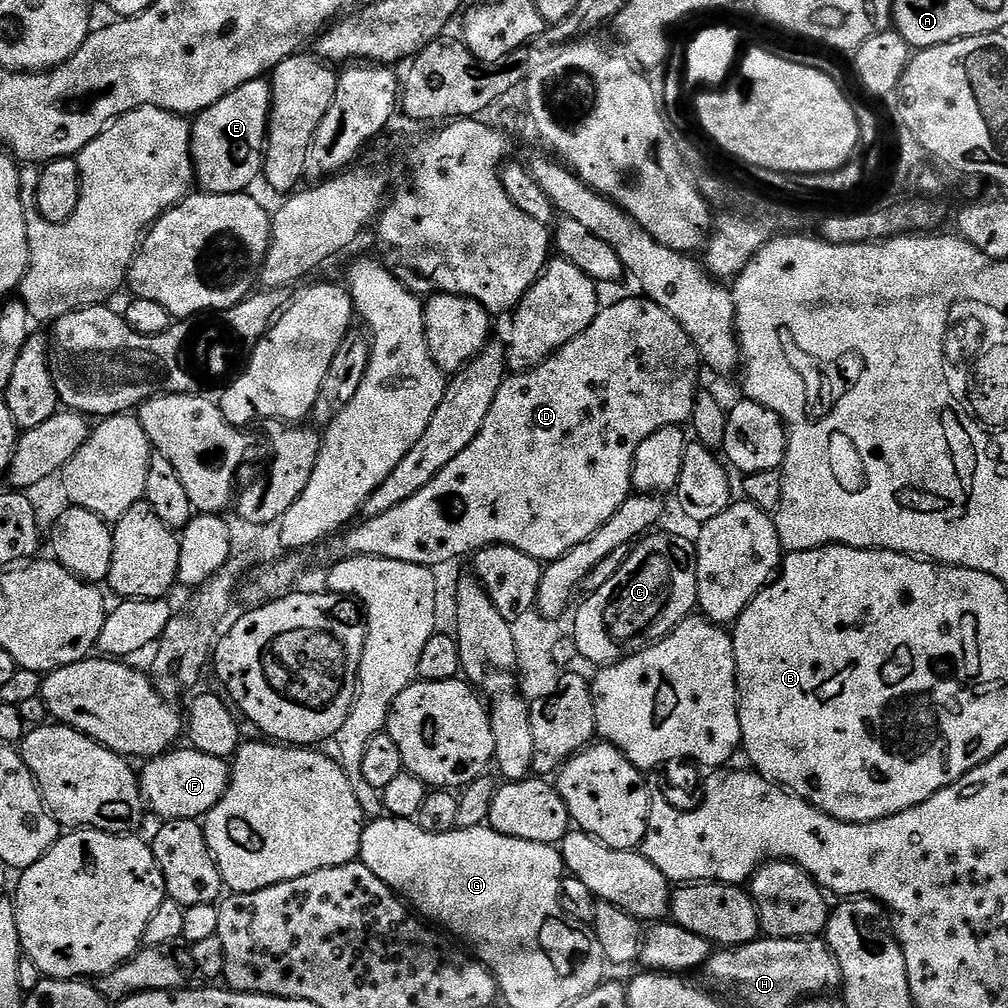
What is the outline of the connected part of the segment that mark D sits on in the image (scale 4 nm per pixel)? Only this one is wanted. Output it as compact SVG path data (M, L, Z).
M647 298L639 299L620 300L609 308L608 305L601 307L587 330L578 334L578 338L566 342L566 346L546 358L546 362L529 372L518 372L505 378L498 394L494 394L494 406L490 406L490 414L486 414L486 422L482 422L482 430L478 430L478 438L474 438L474 442L470 442L470 446L466 446L466 450L462 450L462 454L458 454L458 458L454 458L454 462L446 466L446 470L430 478L430 482L426 482L426 486L422 486L418 494L406 498L406 502L394 506L394 510L386 510L386 514L361 519L355 526L337 535L328 548L329 561L347 560L350 556L377 556L398 562L437 566L436 564L448 564L459 556L471 557L492 544L505 544L514 546L514 550L522 550L522 554L530 554L530 558L535 560L551 562L574 550L578 542L586 542L586 538L590 538L590 534L594 534L598 526L606 526L606 522L610 522L610 518L614 518L614 514L628 501L628 497L633 495L632 463L638 446L642 446L642 442L646 442L646 438L650 438L654 430L662 430L662 426L687 425L691 421L694 402L701 387L702 361L690 334L686 334L686 330L682 330L682 326L678 326L678 322L674 322L674 318L670 318L670 314L662 310L662 306Z

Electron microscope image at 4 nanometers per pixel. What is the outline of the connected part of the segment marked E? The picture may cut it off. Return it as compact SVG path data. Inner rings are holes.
M267 79L251 80L226 94L214 106L191 121L192 170L194 180L209 196L235 196L243 193L264 166L268 135L268 115L272 109L272 85Z

